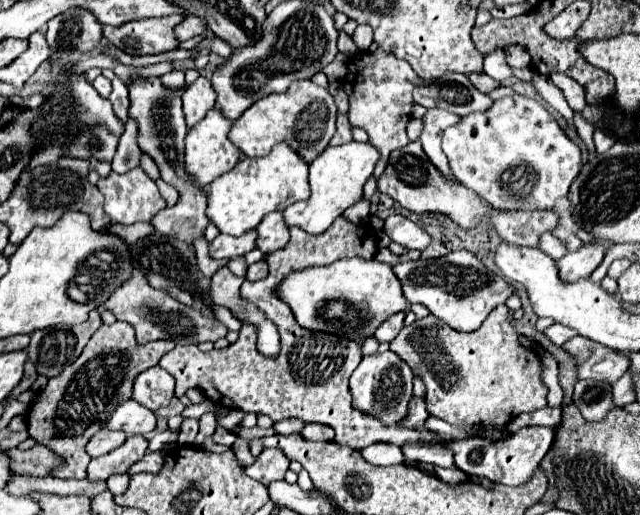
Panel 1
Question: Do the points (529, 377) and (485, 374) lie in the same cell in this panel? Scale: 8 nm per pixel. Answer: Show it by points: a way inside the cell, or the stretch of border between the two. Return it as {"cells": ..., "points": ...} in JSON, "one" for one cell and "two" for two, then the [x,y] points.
{"cells":"one","points":[[519,377]]}

